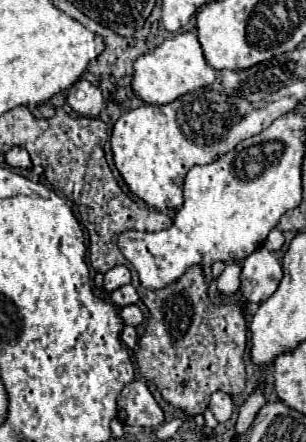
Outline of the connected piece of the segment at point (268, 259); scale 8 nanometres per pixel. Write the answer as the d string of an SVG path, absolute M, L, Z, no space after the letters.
M258 248L244 260L240 280L240 290L246 300L262 302L276 292L282 280L282 266L272 256L272 252L268 252L266 248Z

